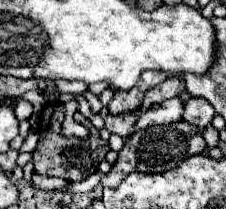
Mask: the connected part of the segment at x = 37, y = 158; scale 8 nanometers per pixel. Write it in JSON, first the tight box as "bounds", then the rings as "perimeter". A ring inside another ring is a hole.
{"bounds":[33,101,109,181],"perimeter":[[[49,101],[43,111],[41,111],[41,123],[39,123],[39,143],[37,143],[37,149],[33,151],[33,165],[35,165],[35,173],[39,175],[51,175],[51,177],[61,177],[61,179],[67,179],[67,181],[81,181],[85,179],[87,175],[95,173],[101,159],[105,157],[105,153],[109,151],[109,145],[103,143],[103,139],[99,137],[99,131],[91,125],[91,121],[87,121],[81,113],[75,113],[75,121],[85,125],[87,129],[91,129],[91,137],[81,141],[81,139],[69,139],[61,133],[61,123],[63,123],[63,103],[61,101]],[[61,143],[87,143],[87,145],[81,145],[83,151],[79,149],[61,149]]]}

